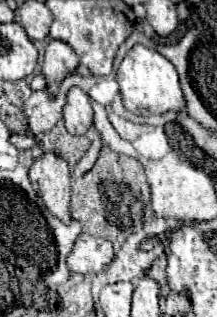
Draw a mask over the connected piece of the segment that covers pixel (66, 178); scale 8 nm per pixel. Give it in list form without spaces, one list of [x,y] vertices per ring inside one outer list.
[[[44,152],[30,166],[30,180],[34,190],[46,202],[46,208],[70,222],[70,166],[56,152]]]

